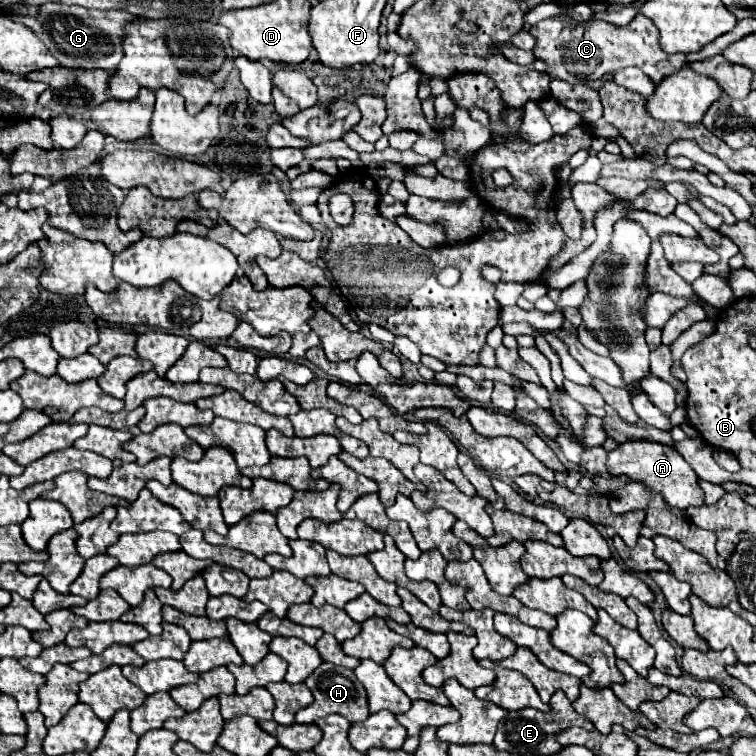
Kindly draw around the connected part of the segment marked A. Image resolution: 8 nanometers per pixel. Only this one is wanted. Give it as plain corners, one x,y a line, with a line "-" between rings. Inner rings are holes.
628,440
610,452
608,472
614,476
626,474
632,480
640,480
640,482
648,484
652,490
660,492
666,498
666,502
674,508
686,510
690,506
702,506
704,504
704,492
698,486
696,472
680,456
680,452
676,452
674,448
668,448
664,444
648,442
648,440

